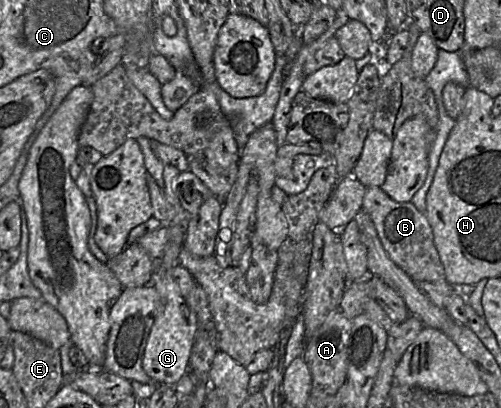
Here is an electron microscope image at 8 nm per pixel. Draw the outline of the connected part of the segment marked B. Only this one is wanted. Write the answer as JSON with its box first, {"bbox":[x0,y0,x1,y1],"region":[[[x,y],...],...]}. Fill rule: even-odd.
{"bbox":[362,186,445,281],"region":[[[370,186],[363,198],[362,211],[373,221],[389,258],[414,281],[445,281],[445,270],[434,244],[432,228],[427,217],[412,202],[397,202],[380,186]]]}

